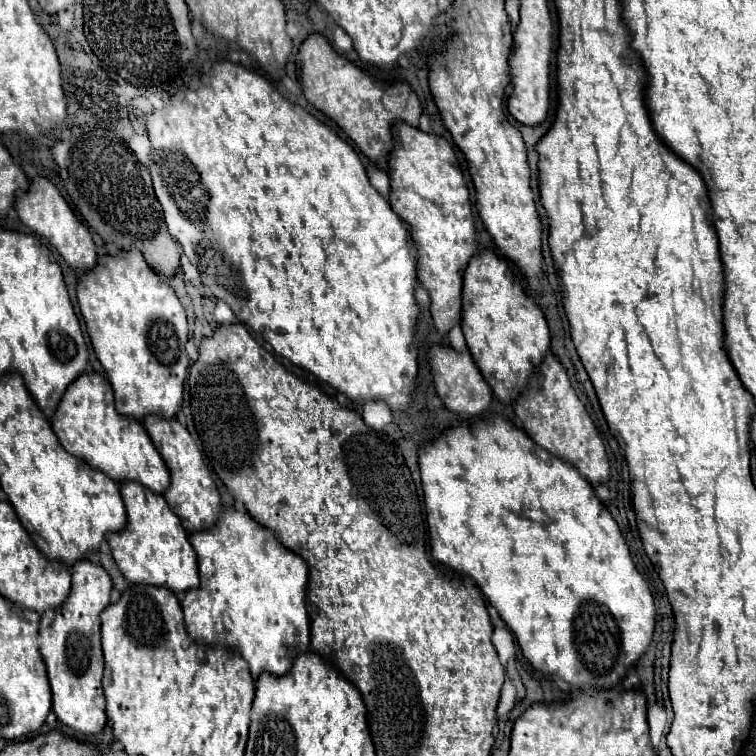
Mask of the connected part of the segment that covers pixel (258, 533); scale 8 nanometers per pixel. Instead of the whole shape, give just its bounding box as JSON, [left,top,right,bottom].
[181,508,309,678]

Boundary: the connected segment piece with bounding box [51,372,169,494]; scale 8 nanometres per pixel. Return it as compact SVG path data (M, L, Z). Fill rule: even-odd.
M83 372L67 386L51 418L51 428L69 454L83 458L89 466L105 472L115 482L137 480L155 494L161 494L169 486L167 466L147 430L139 420L121 416L115 410L111 384L97 372Z

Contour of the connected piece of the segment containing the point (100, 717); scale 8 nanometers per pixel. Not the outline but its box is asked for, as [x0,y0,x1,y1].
[39,558,113,736]

